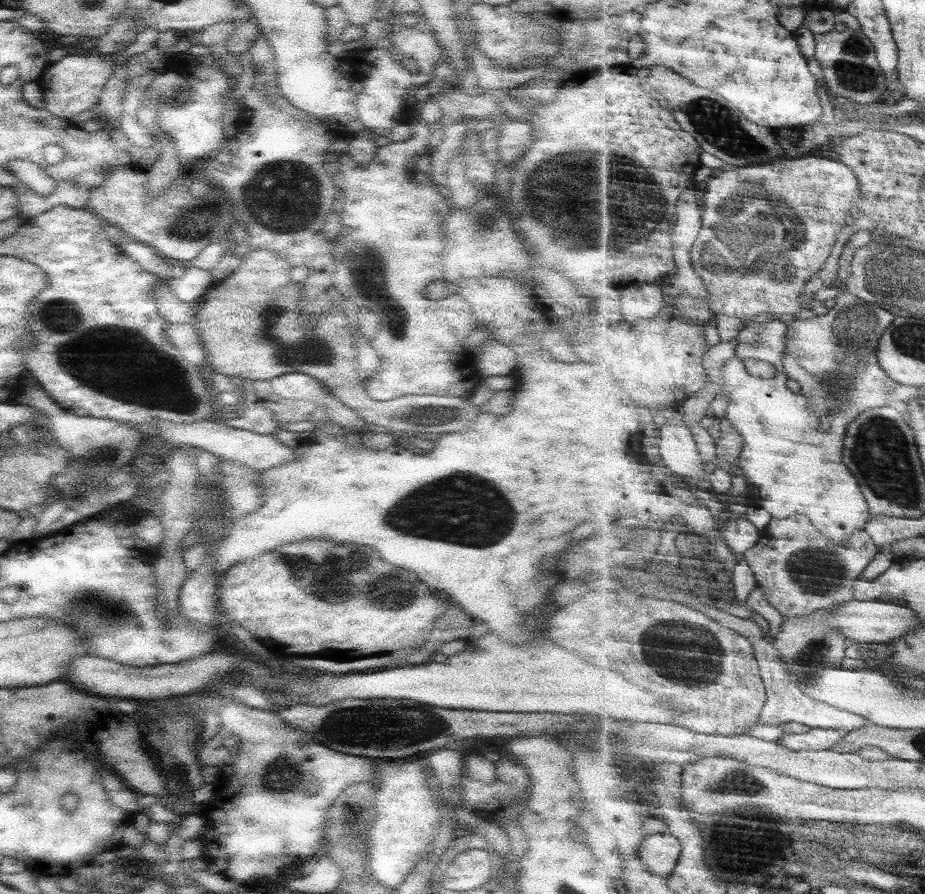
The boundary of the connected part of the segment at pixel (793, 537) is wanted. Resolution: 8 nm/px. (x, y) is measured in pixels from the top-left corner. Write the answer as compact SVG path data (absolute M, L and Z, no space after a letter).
M791 516L772 522L764 530L760 542L745 553L755 573L758 586L767 594L767 600L786 617L810 615L835 604L855 599L855 584L863 579L866 569L882 552L866 530L852 534L847 543L839 545L822 534L806 516Z

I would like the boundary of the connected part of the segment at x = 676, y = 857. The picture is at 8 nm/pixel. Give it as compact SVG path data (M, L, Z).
M670 832L648 835L639 848L639 855L650 873L670 878L681 863L683 844Z

